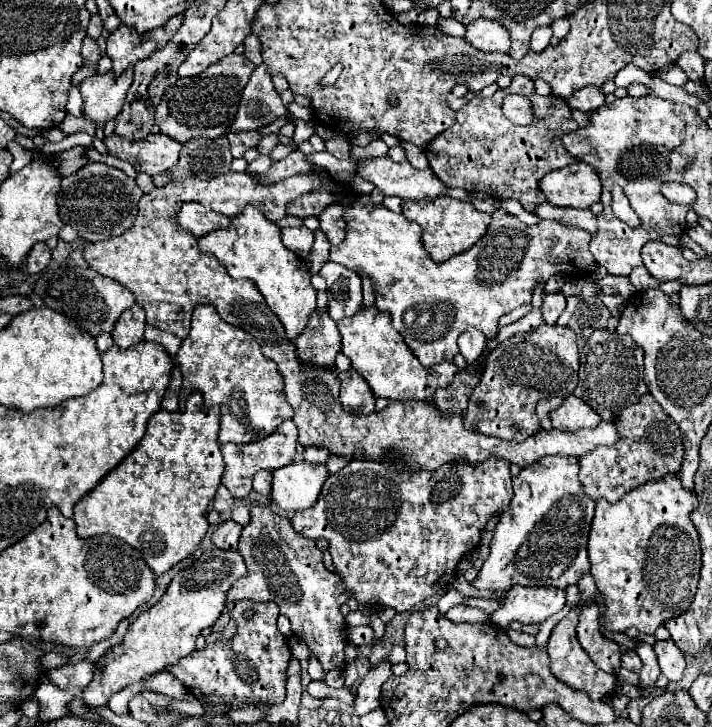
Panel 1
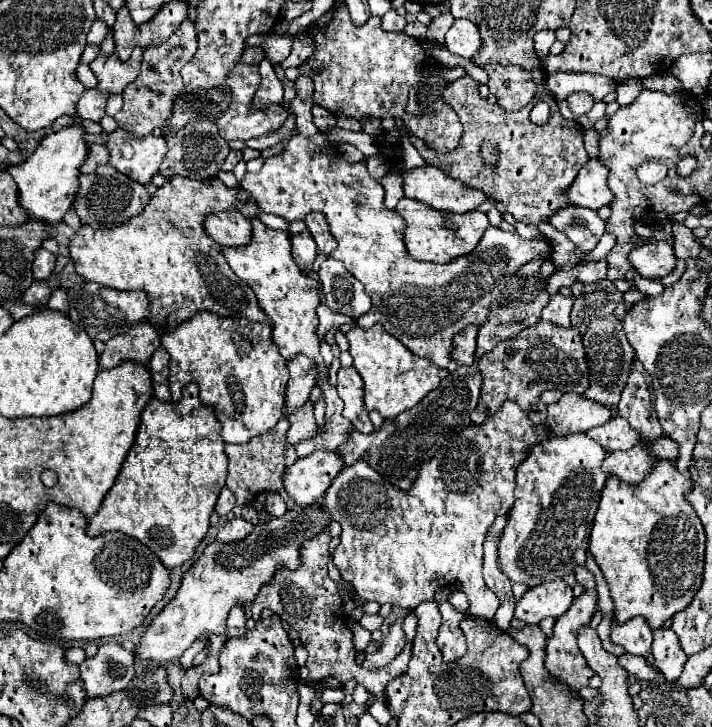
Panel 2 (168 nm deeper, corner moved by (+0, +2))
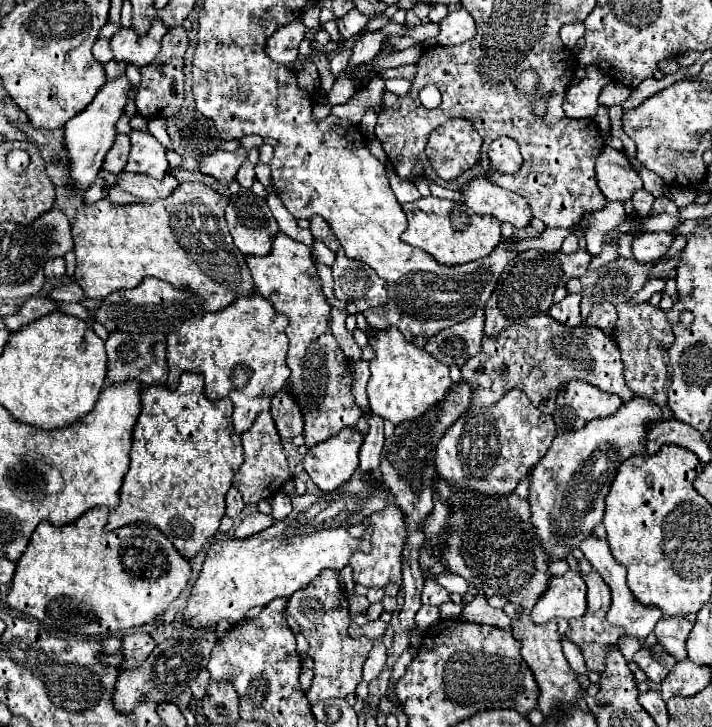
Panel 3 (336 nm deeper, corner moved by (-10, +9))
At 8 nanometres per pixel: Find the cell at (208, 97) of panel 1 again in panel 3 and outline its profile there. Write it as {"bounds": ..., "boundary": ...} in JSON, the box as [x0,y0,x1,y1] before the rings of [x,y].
{"bounds":[266,20,306,66],"boundary":[[[294,20],[288,26],[276,30],[276,34],[268,38],[268,46],[266,46],[268,58],[284,66],[292,66],[292,62],[298,58],[298,46],[304,38],[304,32],[306,28],[300,20]]]}

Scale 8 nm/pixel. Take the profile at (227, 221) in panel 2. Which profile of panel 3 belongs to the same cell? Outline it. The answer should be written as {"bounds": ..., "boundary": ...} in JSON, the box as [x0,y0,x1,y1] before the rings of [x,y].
{"bounds":[226,188,278,256],"boundary":[[[242,188],[230,197],[226,222],[242,254],[264,256],[270,252],[270,238],[278,232],[278,224],[266,200],[256,196],[250,188]]]}

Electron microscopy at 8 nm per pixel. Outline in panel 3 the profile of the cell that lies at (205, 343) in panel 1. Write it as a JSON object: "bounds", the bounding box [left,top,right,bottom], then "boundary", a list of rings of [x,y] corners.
{"bounds":[168,296,288,434],"boundary":[[[264,296],[238,298],[218,312],[196,314],[178,330],[168,334],[168,388],[176,388],[182,372],[200,372],[206,378],[206,396],[220,400],[230,396],[234,402],[234,432],[244,434],[256,416],[270,410],[272,396],[288,382],[288,338],[284,328],[288,318],[278,314]]]}

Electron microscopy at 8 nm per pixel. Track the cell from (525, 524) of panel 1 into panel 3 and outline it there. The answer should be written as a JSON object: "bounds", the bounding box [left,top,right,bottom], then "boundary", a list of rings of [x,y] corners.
{"bounds":[528,398,670,560],"boundary":[[[644,398],[624,402],[614,416],[596,418],[582,430],[564,432],[554,438],[546,456],[530,470],[528,504],[540,546],[550,556],[548,560],[564,560],[574,548],[602,522],[604,498],[612,486],[618,466],[634,454],[644,454],[646,426],[654,420],[670,420],[670,408],[658,408]]]}

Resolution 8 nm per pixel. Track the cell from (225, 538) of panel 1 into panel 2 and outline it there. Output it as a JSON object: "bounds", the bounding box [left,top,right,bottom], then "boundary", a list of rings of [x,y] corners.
{"bounds":[218,517,254,543],"boundary":[[[234,517],[232,521],[226,521],[220,531],[218,531],[218,541],[220,543],[232,543],[232,541],[242,541],[244,537],[250,535],[250,531],[254,529],[252,523],[244,521],[242,517]]]}

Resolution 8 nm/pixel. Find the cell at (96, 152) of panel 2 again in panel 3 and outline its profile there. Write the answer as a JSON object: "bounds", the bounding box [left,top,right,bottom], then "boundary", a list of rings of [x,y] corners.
{"bounds":[102,134,130,174],"boundary":[[[118,134],[114,144],[112,144],[112,148],[110,148],[110,152],[104,158],[102,170],[110,172],[110,174],[118,174],[126,166],[128,152],[130,152],[130,138],[128,138],[128,134]]]}

